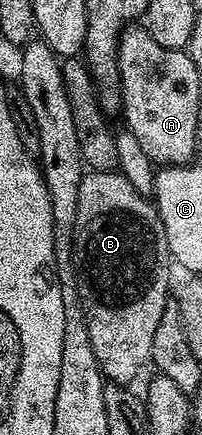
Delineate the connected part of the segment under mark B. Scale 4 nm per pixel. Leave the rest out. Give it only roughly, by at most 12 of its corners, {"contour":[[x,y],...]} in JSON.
{"contour":[[120,170],[79,186],[73,257],[102,376],[150,362],[171,298],[156,206]]}

